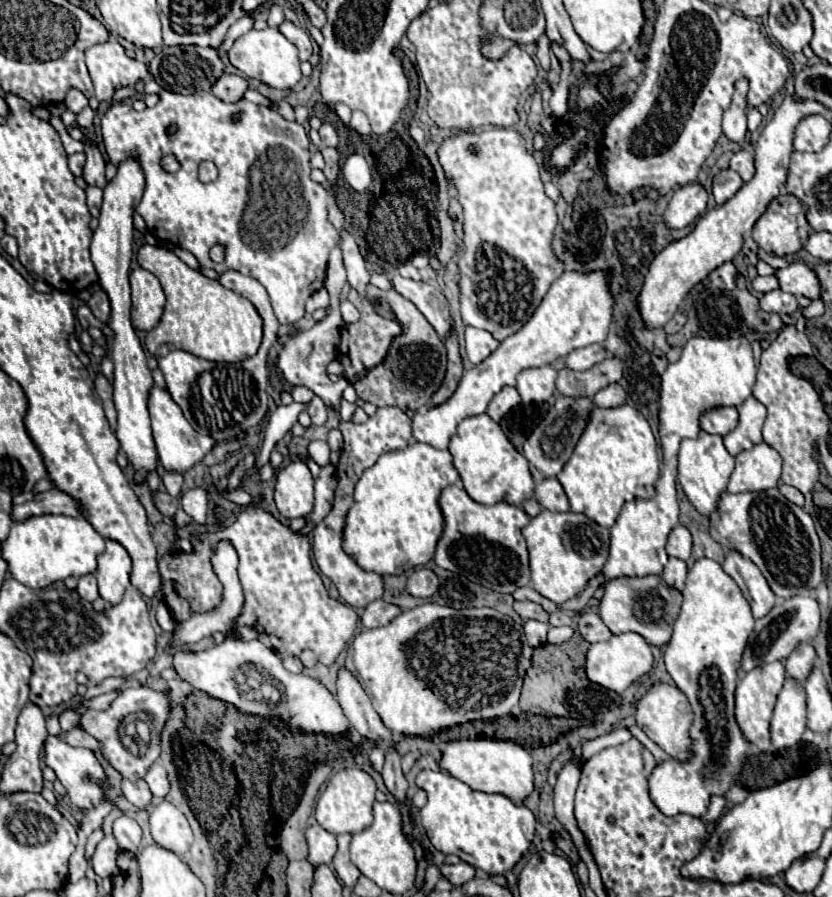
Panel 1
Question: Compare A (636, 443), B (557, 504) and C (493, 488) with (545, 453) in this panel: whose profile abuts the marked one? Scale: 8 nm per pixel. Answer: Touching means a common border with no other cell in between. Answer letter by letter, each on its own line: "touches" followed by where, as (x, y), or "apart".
A: touches (577, 442)
B: touches (546, 478)
C: touches (528, 465)

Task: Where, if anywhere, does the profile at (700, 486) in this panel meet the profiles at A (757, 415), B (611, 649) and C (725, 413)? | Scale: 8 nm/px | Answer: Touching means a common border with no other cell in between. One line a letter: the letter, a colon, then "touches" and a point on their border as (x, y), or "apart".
A: touches (726, 447)
B: apart
C: touches (711, 432)

